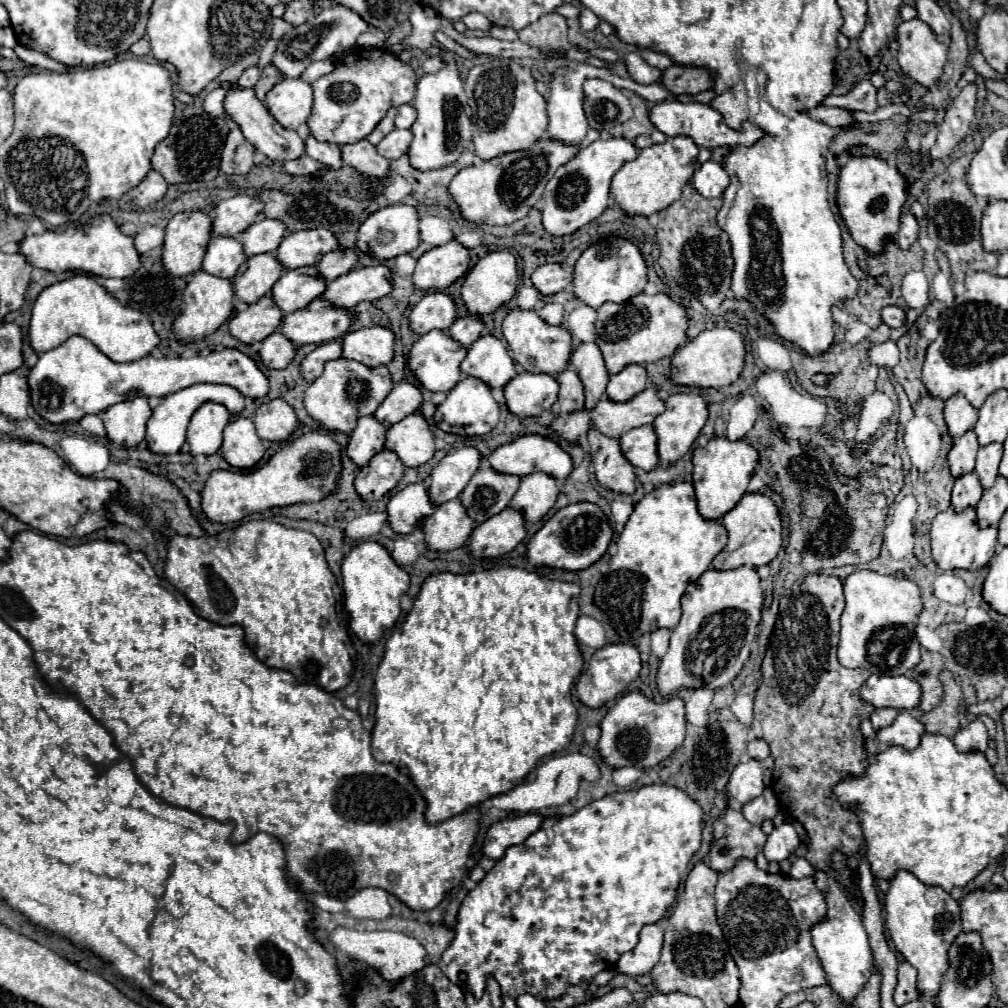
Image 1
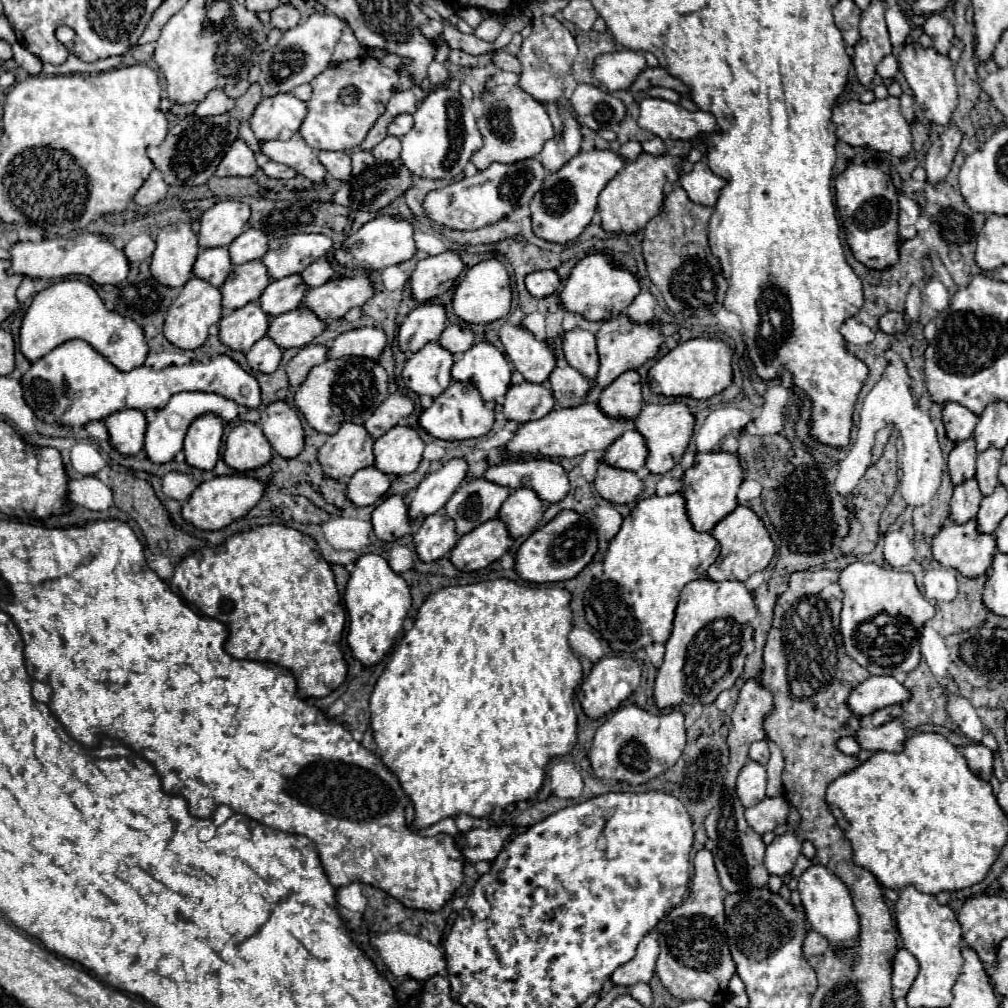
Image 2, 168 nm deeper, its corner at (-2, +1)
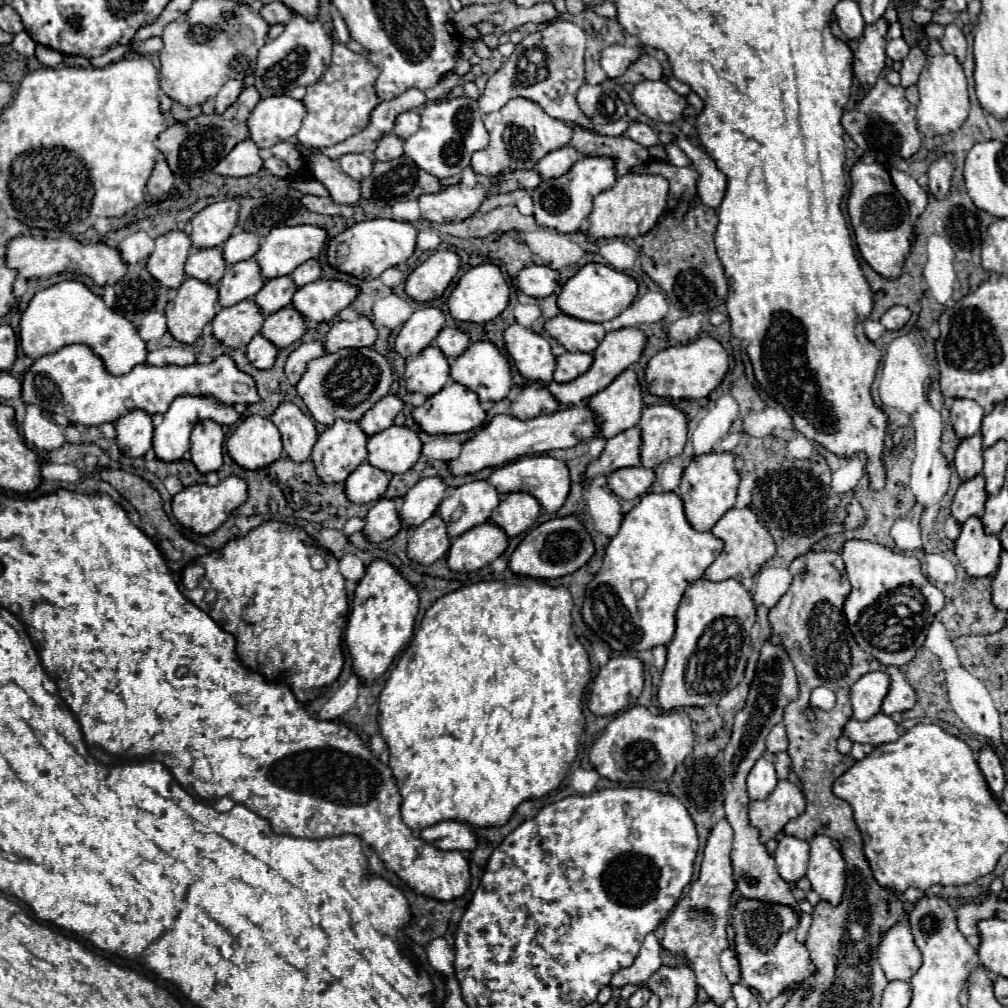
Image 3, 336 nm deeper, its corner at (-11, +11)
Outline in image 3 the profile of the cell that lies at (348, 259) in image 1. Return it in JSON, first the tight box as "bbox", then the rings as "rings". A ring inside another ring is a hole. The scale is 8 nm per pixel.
{"bbox":[291,259,321,287],"rings":[[[309,259],[307,263],[299,265],[299,267],[291,273],[291,279],[293,279],[293,283],[295,283],[297,287],[303,287],[303,285],[307,285],[307,283],[313,283],[313,281],[317,281],[319,277],[321,277],[321,267],[319,267],[317,259]]]}

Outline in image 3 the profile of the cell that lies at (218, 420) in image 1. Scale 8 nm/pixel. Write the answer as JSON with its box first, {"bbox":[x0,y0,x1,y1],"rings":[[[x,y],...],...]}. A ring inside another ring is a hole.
{"bbox":[191,421,223,473],"rings":[[[201,421],[191,433],[191,461],[199,473],[219,471],[223,465],[223,429],[215,421]]]}

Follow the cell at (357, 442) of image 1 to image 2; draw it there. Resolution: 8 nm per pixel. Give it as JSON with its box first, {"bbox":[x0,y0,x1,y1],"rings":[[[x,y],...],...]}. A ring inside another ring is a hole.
{"bbox":[318,423,374,479],"rings":[[[342,423],[338,433],[328,437],[328,441],[320,447],[318,461],[324,469],[324,475],[332,479],[352,477],[358,469],[370,467],[374,463],[374,437],[360,423]]]}

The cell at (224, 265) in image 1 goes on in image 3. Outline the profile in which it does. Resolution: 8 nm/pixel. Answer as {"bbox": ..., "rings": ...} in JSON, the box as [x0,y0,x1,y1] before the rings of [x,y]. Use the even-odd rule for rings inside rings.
{"bbox":[185,247,225,285],"rings":[[[219,247],[195,249],[185,261],[185,275],[199,279],[207,285],[217,285],[219,279],[223,277],[223,271],[225,271],[225,263]]]}

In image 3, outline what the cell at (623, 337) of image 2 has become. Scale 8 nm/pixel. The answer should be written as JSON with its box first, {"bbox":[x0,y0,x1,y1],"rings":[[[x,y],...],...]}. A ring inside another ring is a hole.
{"bbox":[547,327,645,407],"rings":[[[625,327],[625,329],[617,329],[605,335],[605,339],[599,343],[599,347],[593,353],[593,365],[579,375],[577,379],[569,381],[569,383],[555,383],[551,381],[551,385],[547,385],[547,389],[551,391],[551,395],[555,395],[555,399],[561,405],[573,407],[573,405],[581,405],[581,401],[593,397],[595,393],[603,391],[603,387],[607,387],[617,375],[621,375],[627,367],[631,367],[633,363],[639,361],[641,351],[645,347],[645,333],[635,329],[635,327]]]}

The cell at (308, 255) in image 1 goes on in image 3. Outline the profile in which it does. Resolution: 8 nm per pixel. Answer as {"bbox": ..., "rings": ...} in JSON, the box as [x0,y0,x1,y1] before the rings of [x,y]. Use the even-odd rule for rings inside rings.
{"bbox":[255,225,327,279],"rings":[[[297,225],[297,227],[275,227],[275,231],[271,231],[263,241],[259,251],[255,253],[255,261],[259,263],[261,275],[263,279],[275,279],[275,277],[283,277],[289,275],[291,271],[295,271],[301,263],[305,263],[307,259],[313,259],[319,255],[319,251],[323,249],[327,239],[327,233],[321,227],[311,227],[311,225]]]}

